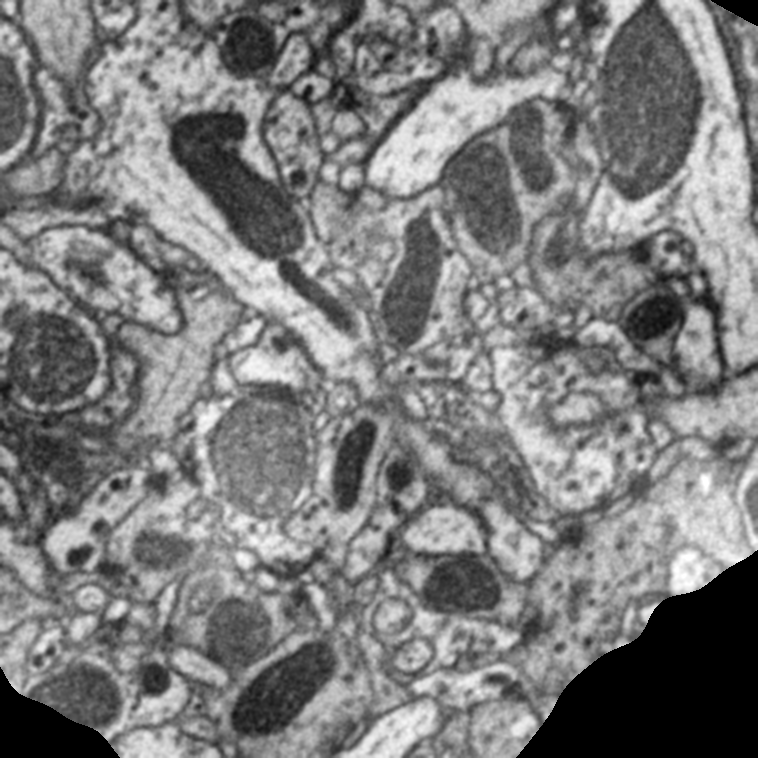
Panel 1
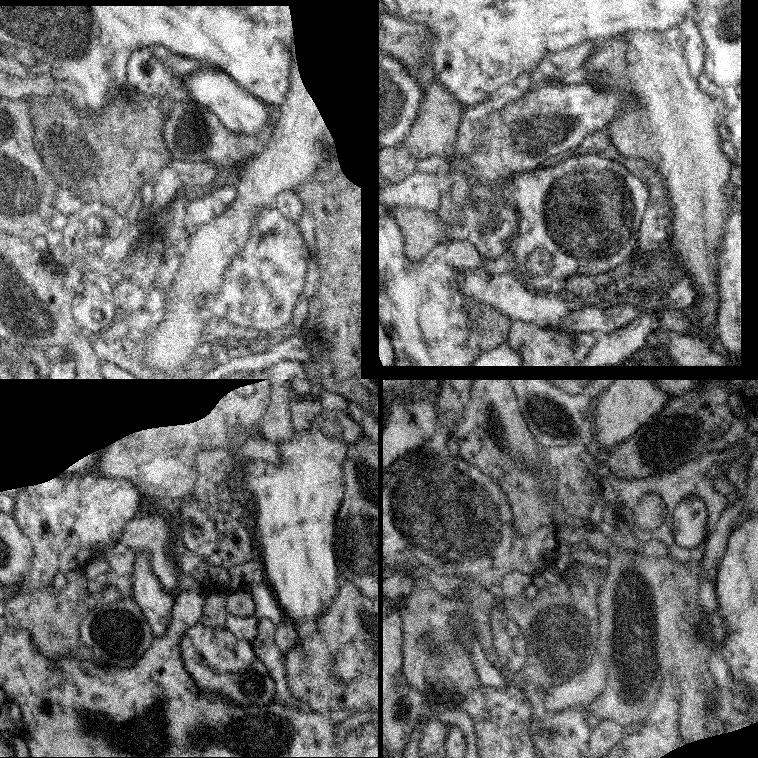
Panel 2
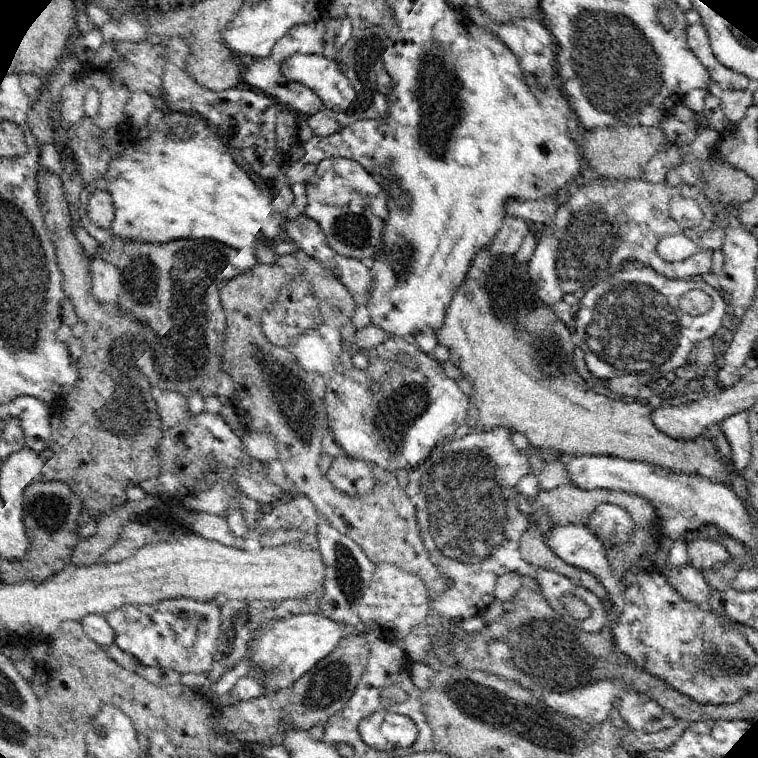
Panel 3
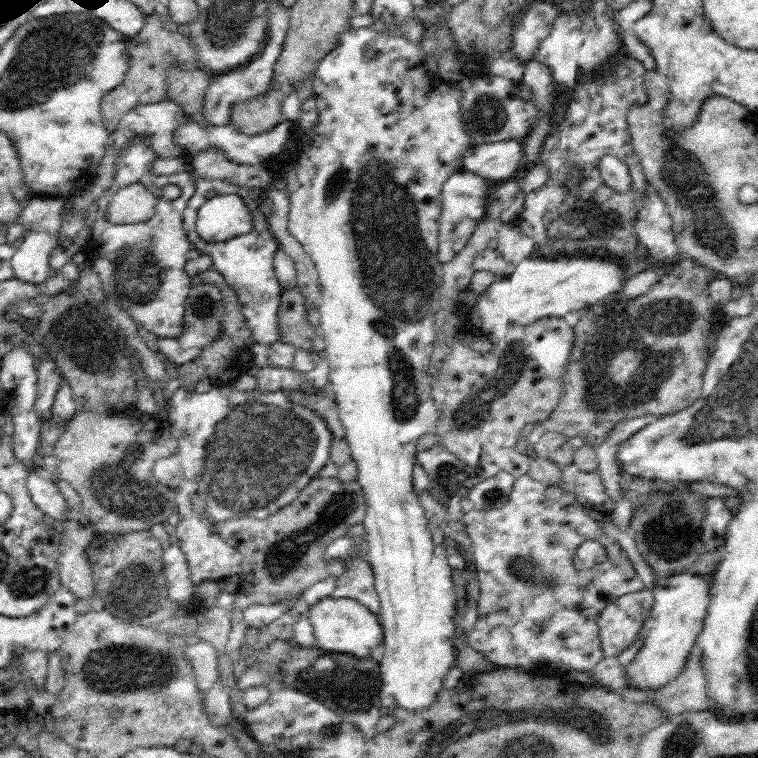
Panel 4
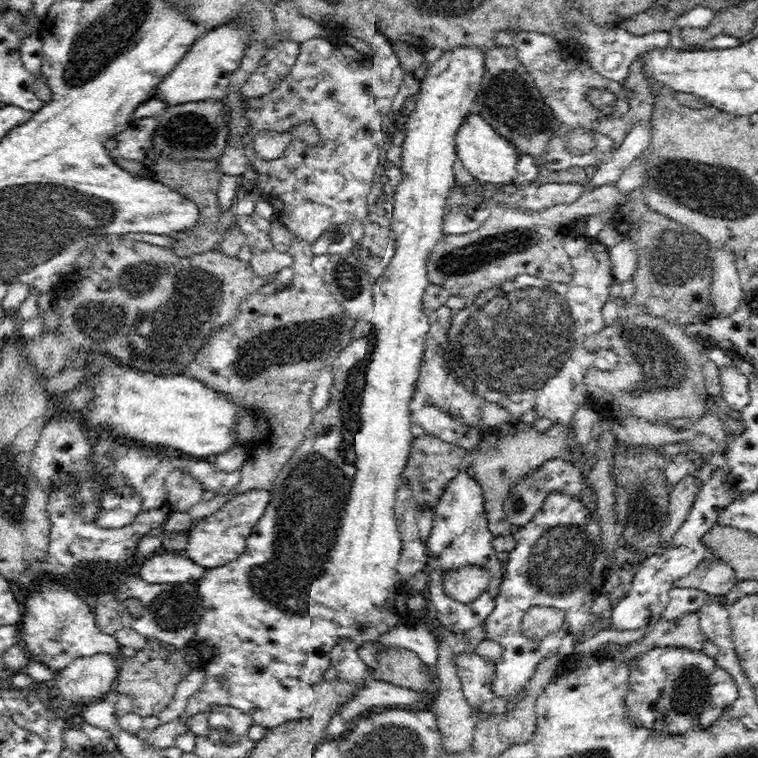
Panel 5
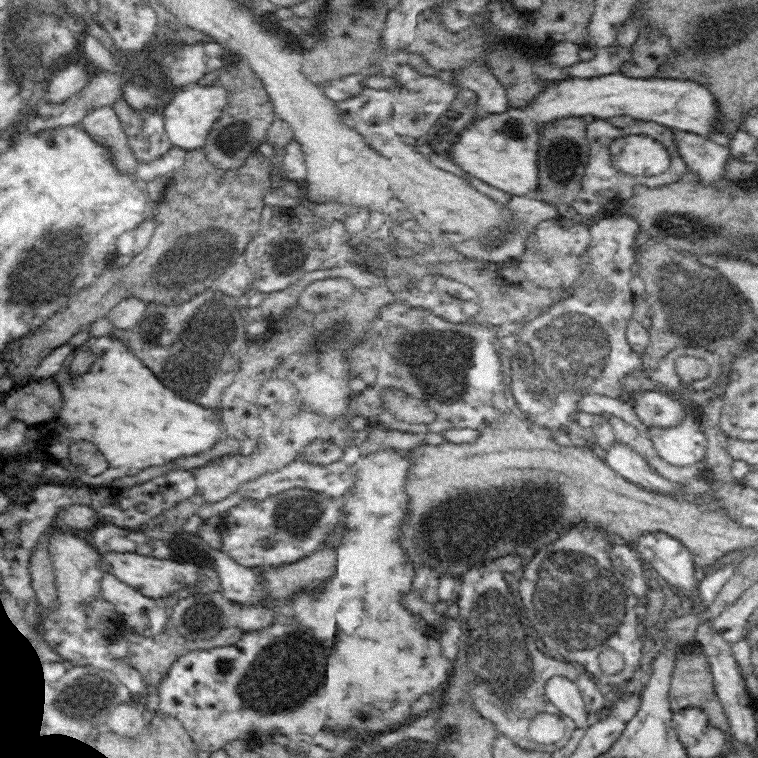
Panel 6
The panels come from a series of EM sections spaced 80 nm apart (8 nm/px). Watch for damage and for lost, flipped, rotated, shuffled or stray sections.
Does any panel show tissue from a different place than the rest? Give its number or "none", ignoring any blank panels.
none

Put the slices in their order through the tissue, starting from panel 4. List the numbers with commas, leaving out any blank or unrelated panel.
4, 5, 1, 2, 3, 6

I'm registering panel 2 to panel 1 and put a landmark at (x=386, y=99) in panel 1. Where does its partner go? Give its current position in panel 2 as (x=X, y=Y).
(x=247, y=560)

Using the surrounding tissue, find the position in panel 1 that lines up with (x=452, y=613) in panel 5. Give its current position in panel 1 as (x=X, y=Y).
(x=79, y=243)

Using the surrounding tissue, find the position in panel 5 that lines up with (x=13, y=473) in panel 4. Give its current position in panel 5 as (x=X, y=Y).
(x=754, y=411)

